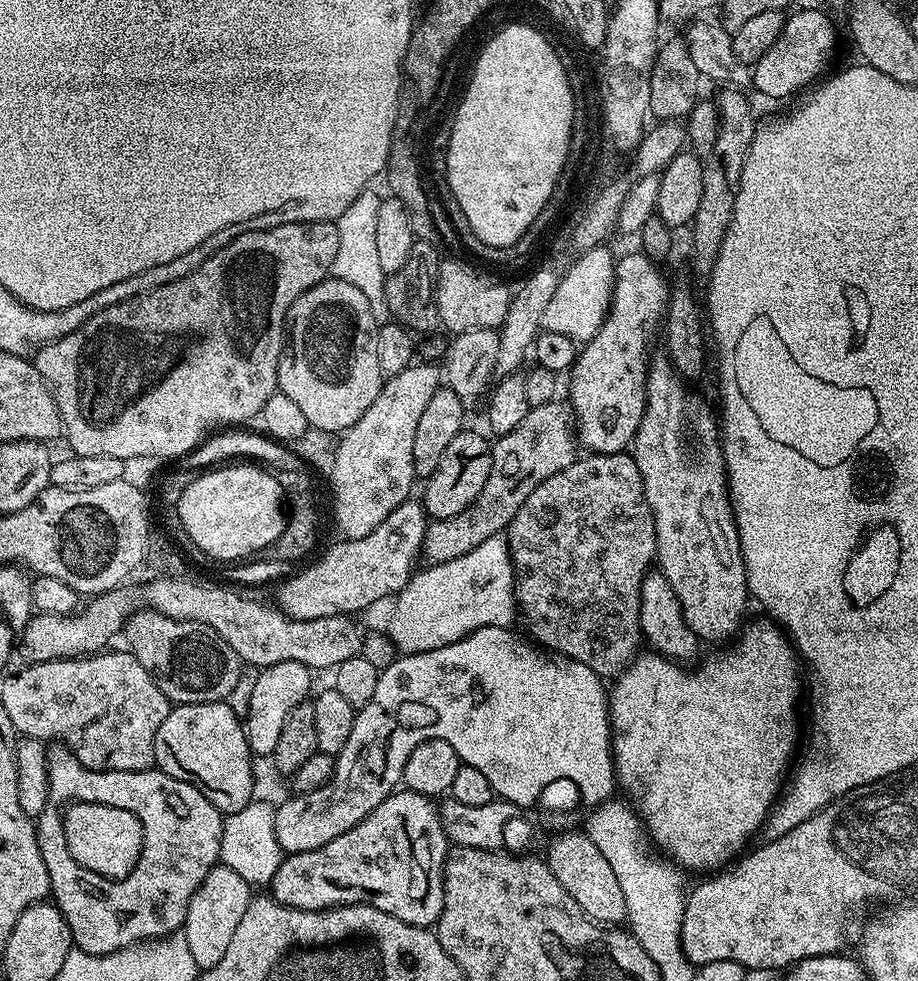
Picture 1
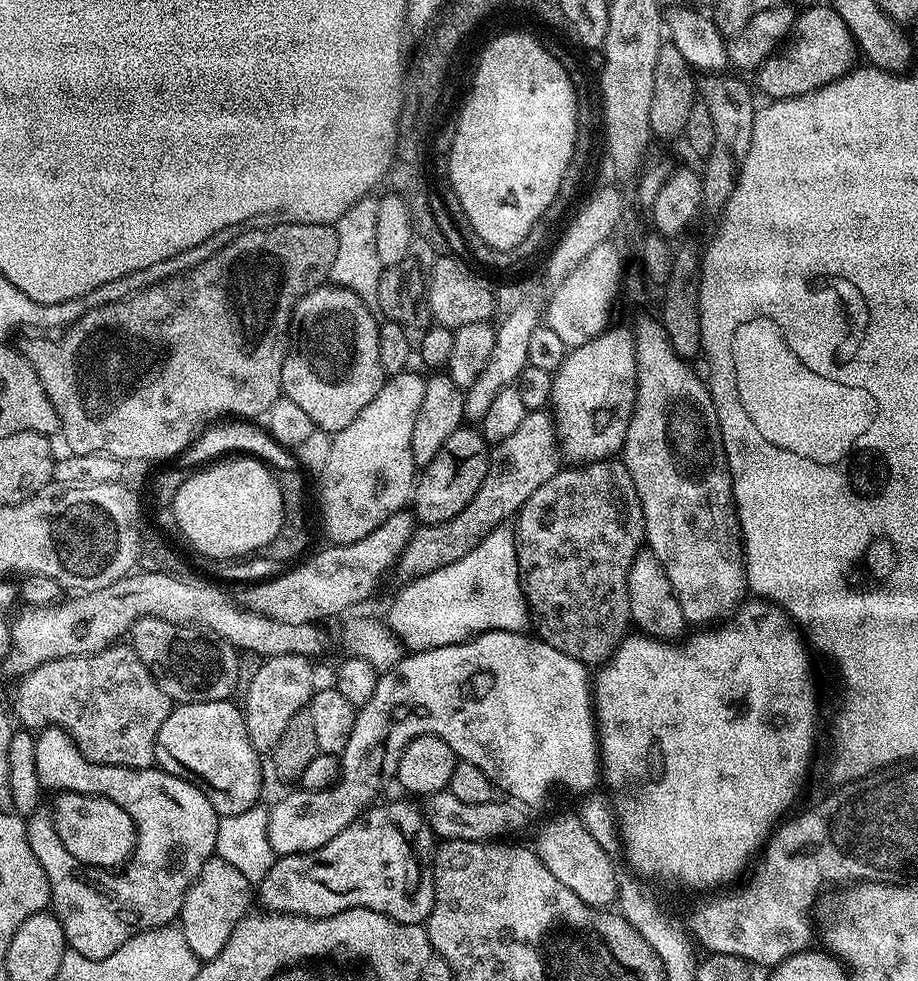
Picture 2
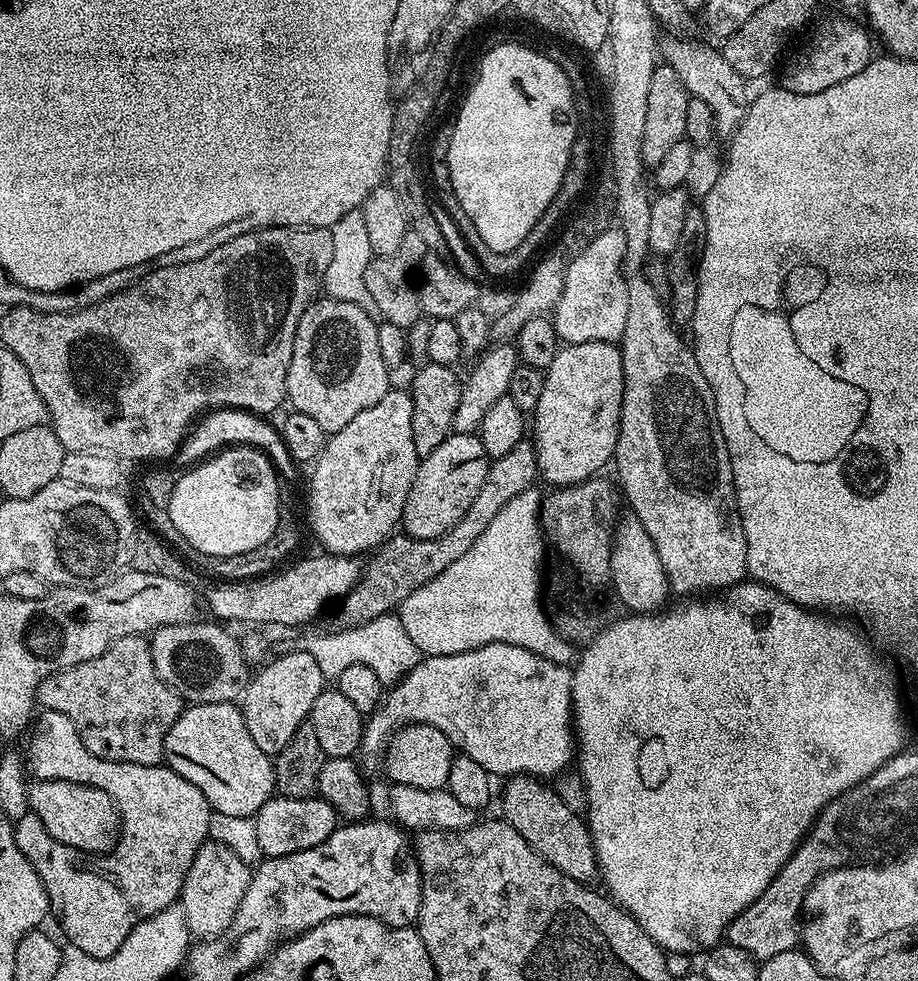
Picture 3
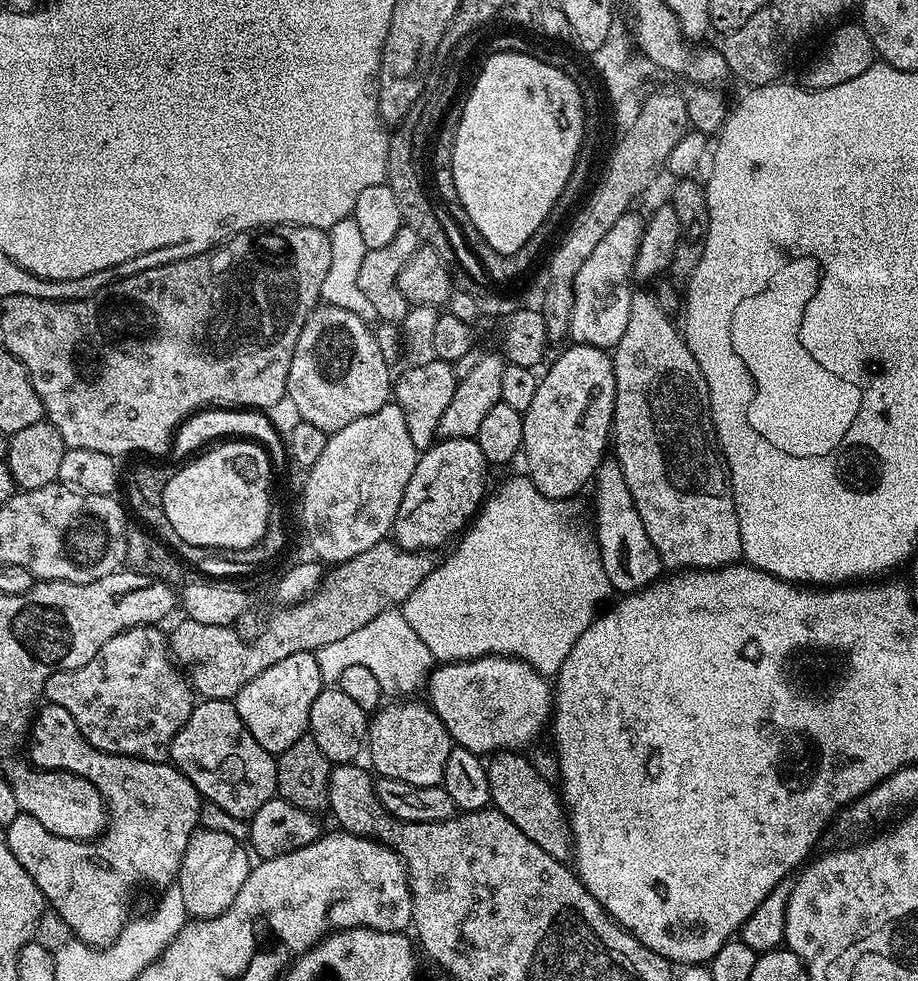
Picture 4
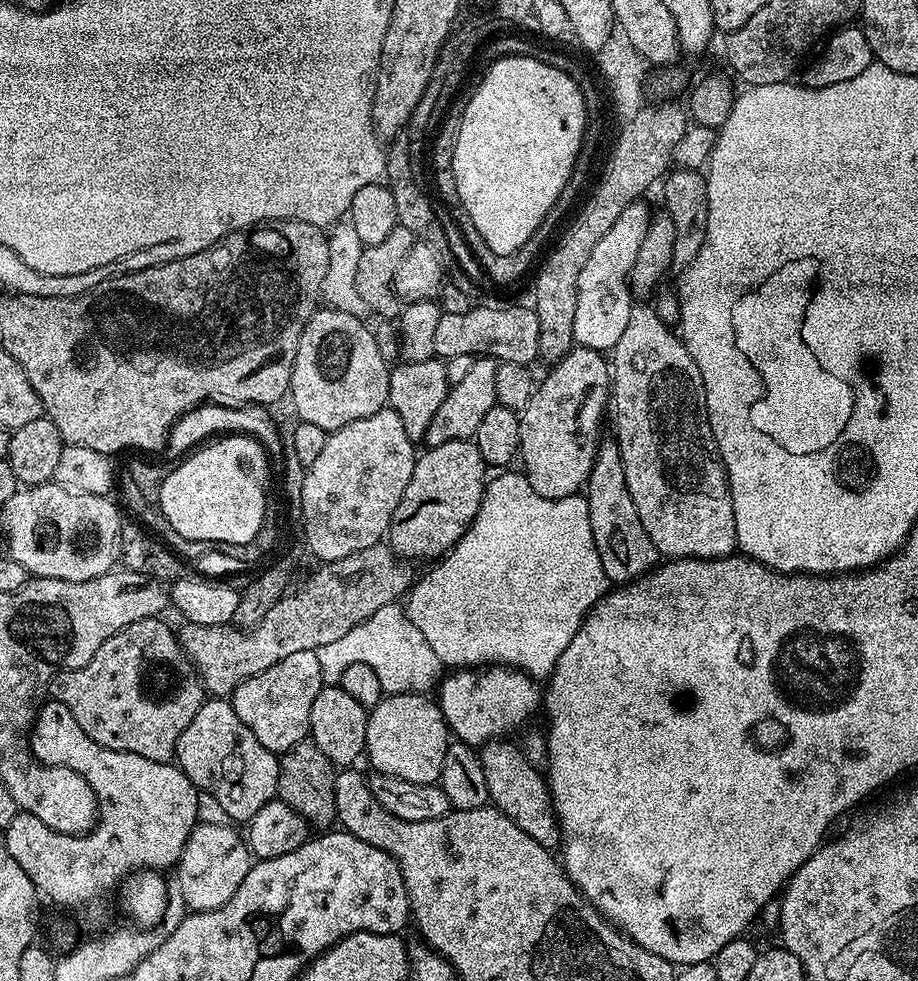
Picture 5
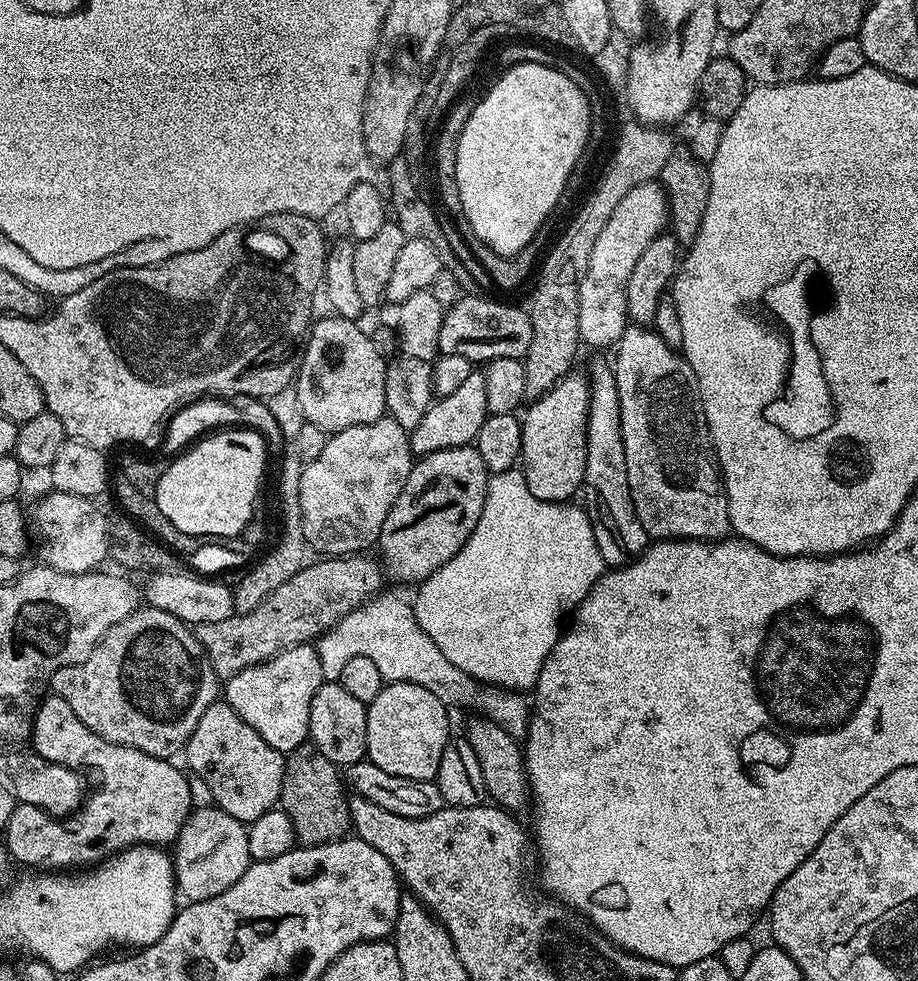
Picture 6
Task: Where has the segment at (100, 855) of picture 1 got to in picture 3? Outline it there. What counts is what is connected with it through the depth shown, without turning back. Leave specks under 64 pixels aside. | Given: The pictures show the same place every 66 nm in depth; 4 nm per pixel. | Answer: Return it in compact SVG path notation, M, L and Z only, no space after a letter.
M36 780L28 786L28 807L34 816L36 812L39 827L45 828L50 838L79 852L103 854L120 841L120 815L106 790L65 780Z

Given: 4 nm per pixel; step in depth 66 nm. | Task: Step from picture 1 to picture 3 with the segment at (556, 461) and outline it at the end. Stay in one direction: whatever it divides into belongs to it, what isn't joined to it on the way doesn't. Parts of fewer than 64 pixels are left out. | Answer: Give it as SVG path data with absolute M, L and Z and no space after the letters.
M531 443L514 446L510 454L502 454L502 458L492 460L488 465L486 482L482 482L482 490L478 490L470 510L466 510L466 514L462 514L462 518L454 527L446 530L446 534L421 540L407 534L393 534L375 549L371 557L373 560L363 565L360 581L339 601L342 622L340 624L366 624L379 616L395 613L400 604L406 602L410 594L414 594L414 590L426 586L426 582L438 578L438 574L442 574L446 566L458 562L458 558L462 558L462 554L466 554L466 550L470 550L470 546L478 542L482 530L486 530L486 526L494 520L494 514L498 514L498 510L502 510L502 506L510 502L510 498L522 494L522 490L533 487L537 480L536 450Z

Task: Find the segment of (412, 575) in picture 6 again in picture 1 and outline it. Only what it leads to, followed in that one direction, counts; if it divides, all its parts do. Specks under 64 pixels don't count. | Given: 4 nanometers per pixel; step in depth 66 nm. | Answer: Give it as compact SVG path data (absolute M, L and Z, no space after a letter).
M465 430L446 446L441 461L438 462L438 470L426 478L428 484L424 488L422 503L425 512L432 520L445 520L454 518L454 514L462 514L482 494L482 486L486 486L486 478L490 478L490 466L492 465L492 444L487 435L479 436L476 432Z

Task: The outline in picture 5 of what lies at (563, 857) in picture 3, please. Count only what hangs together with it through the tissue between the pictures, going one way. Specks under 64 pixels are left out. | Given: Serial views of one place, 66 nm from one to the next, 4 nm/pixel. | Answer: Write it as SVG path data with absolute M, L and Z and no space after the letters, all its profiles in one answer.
M511 739L489 740L479 749L482 774L486 774L486 790L491 807L497 808L518 830L526 830L534 842L544 848L555 849L561 843L560 826L556 822L556 811L552 808L552 794L548 790L545 777L526 760L522 747L511 744Z

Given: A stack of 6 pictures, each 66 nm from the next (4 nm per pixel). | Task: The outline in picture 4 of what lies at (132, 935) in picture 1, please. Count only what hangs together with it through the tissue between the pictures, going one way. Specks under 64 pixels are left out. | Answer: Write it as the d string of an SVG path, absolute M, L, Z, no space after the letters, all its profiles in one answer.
M45 703L43 707L37 711L32 717L32 726L28 733L26 741L26 756L35 767L48 768L52 772L73 772L82 778L86 778L96 789L102 794L104 803L108 810L108 822L106 831L99 838L85 842L83 840L67 840L66 838L58 838L54 834L50 834L50 830L46 830L46 826L42 826L42 822L38 822L34 818L21 814L18 818L14 818L14 822L10 822L6 826L8 834L8 845L14 854L14 858L18 858L22 870L26 870L26 874L30 874L30 878L34 878L34 882L38 886L38 890L43 894L47 907L52 908L60 915L60 920L69 928L71 935L75 939L80 940L83 944L88 944L92 948L105 948L110 946L117 938L118 934L122 934L122 930L127 926L130 913L133 911L132 899L136 896L139 888L156 888L155 890L163 890L170 885L177 883L180 875L180 867L182 866L182 858L186 854L186 846L190 842L193 832L197 831L200 822L200 806L202 797L195 786L181 774L171 763L165 762L155 764L149 760L139 760L133 756L119 756L118 754L110 754L98 750L94 746L90 746L90 742L86 742L86 738L82 738L82 730L78 730L78 722L74 722L74 718L70 718L69 712L62 710L62 706L57 704Z

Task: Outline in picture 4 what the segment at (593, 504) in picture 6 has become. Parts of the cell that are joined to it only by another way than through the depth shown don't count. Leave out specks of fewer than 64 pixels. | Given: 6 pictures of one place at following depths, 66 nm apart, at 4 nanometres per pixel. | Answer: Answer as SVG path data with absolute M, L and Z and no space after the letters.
M608 458L596 470L596 533L594 539L600 550L600 561L606 570L606 578L610 578L613 589L620 594L641 592L649 585L655 584L662 576L660 555L646 534L646 526L642 526L642 518L638 514L638 506L634 506L634 498L630 498L630 486L626 486L626 478L615 458Z

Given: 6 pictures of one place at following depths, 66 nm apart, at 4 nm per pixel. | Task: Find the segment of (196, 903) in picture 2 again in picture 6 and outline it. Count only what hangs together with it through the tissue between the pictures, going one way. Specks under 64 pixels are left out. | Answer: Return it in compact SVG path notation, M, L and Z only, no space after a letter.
M215 806L193 811L176 836L175 848L176 887L179 895L188 902L214 898L222 894L222 890L230 890L253 863L249 829L241 820L235 820Z

